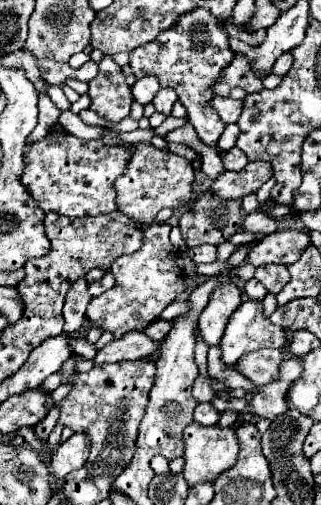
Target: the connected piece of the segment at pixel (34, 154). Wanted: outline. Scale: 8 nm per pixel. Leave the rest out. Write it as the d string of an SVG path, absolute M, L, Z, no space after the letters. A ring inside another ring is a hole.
M51 130L45 140L29 142L21 184L43 212L57 212L69 218L109 214L117 210L117 192L113 184L125 172L129 160L131 144L127 142L109 148L103 140L93 140L93 144L85 144L65 130Z

